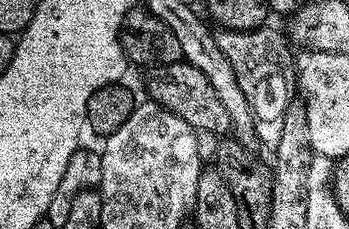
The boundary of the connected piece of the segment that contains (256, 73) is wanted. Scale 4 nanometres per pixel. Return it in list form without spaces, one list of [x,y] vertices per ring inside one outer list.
[[[261,26],[252,32],[229,32],[220,30],[215,33],[218,48],[234,66],[234,78],[238,78],[238,86],[242,86],[242,94],[246,94],[246,102],[250,102],[250,110],[254,118],[254,130],[257,141],[265,144],[268,150],[275,150],[282,138],[282,126],[286,123],[286,110],[292,104],[296,61],[294,48],[289,37],[276,28]]]

